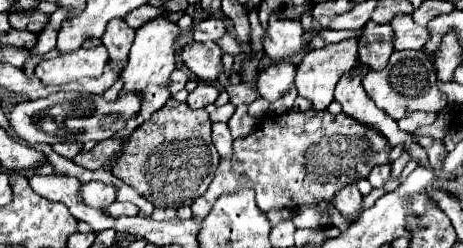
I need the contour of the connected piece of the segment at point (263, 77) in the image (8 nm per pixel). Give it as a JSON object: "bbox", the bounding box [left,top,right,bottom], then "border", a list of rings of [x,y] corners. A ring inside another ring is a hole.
{"bbox":[257,60,295,102],"border":[[[285,60],[263,68],[257,78],[257,88],[265,100],[275,102],[289,92],[293,82],[295,82],[295,64]]]}

